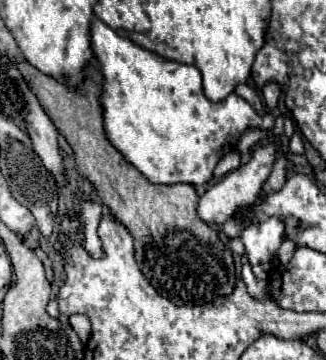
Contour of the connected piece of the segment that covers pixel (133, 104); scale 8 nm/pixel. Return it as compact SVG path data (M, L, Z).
M97 17L91 21L91 41L105 77L103 121L107 137L151 183L207 183L219 159L237 147L239 137L247 129L263 127L265 123L235 93L219 103L209 101L201 91L197 67L163 59L119 37Z

